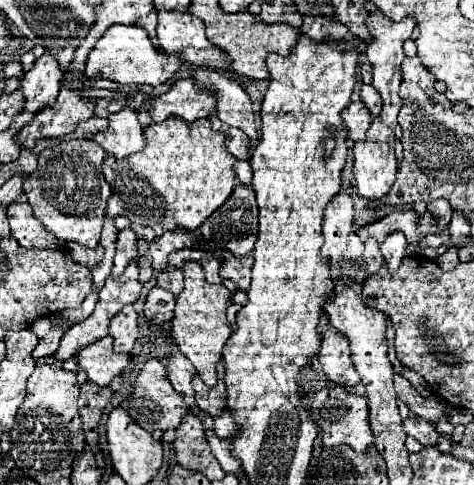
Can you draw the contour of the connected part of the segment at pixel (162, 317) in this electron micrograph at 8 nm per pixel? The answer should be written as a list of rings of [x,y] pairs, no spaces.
[[[152,288],[144,302],[144,316],[150,324],[164,324],[174,318],[176,298],[164,288]]]

